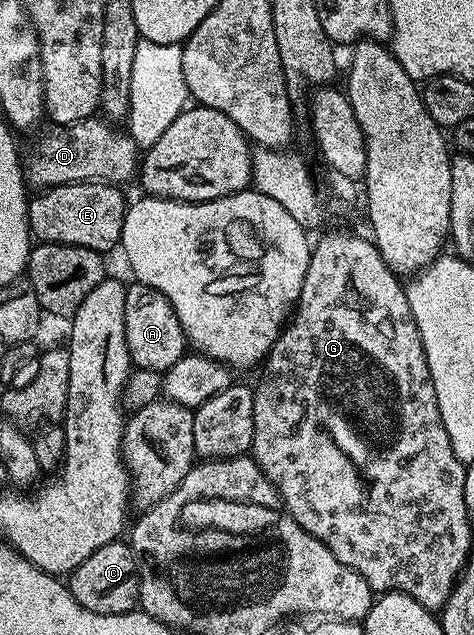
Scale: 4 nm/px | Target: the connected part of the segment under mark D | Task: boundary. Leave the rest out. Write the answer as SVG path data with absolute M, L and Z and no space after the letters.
M91 118L61 126L50 126L47 132L39 131L30 149L25 149L21 157L24 179L31 189L45 190L61 184L84 184L101 182L115 186L126 186L130 179L135 179L140 168L140 149L126 130L107 122L102 118Z

